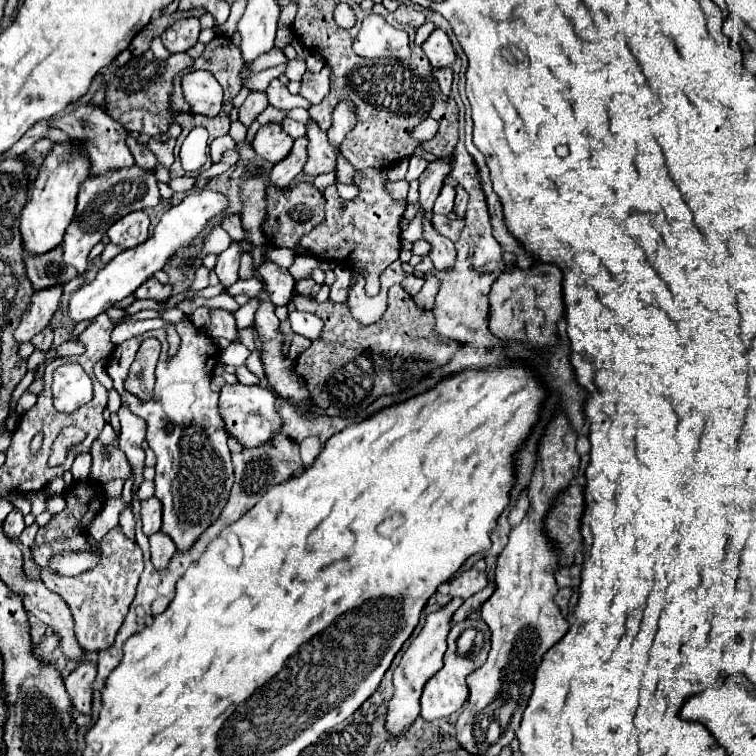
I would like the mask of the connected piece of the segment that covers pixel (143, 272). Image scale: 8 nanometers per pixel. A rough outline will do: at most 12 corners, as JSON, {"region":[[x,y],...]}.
{"region":[[192,191],[152,237],[126,249],[72,293],[76,325],[132,295],[188,247],[228,199]]}

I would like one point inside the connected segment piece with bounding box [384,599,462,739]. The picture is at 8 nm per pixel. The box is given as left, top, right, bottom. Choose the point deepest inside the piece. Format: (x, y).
(423, 658)

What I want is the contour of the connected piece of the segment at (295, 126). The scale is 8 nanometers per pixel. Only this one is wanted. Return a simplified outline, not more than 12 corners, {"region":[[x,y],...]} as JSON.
{"region":[[282,121],[282,129],[292,137],[298,139],[306,133],[304,123]]}

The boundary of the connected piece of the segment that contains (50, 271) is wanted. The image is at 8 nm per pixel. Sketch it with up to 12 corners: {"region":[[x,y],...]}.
{"region":[[62,251],[26,261],[34,291],[62,287],[78,273],[66,267]]}

